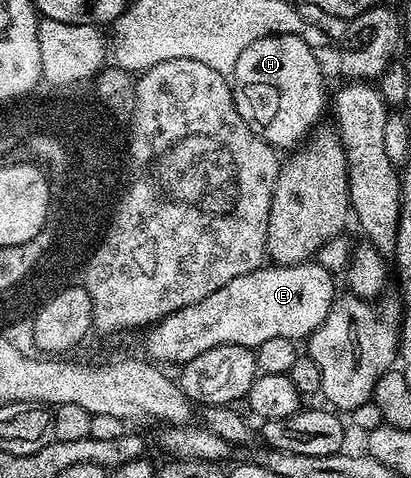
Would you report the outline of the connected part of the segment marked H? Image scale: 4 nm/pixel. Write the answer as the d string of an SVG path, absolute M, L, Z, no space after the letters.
M282 34L277 37L260 38L250 43L242 51L237 65L231 71L230 84L236 110L246 118L249 125L259 126L260 116L263 113L272 121L284 121L284 125L272 125L262 133L266 144L277 150L295 150L313 132L311 129L319 123L320 116L324 113L324 77L320 74L320 65L316 62L316 57L317 54L302 38L292 34Z

